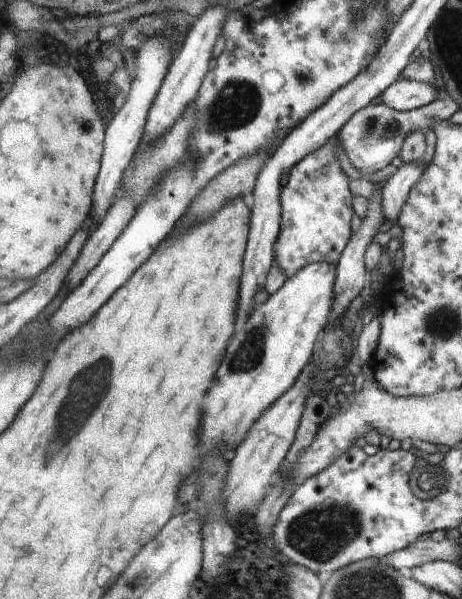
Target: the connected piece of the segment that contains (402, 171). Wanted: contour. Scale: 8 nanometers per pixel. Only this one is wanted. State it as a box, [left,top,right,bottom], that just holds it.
[380,163,427,223]

